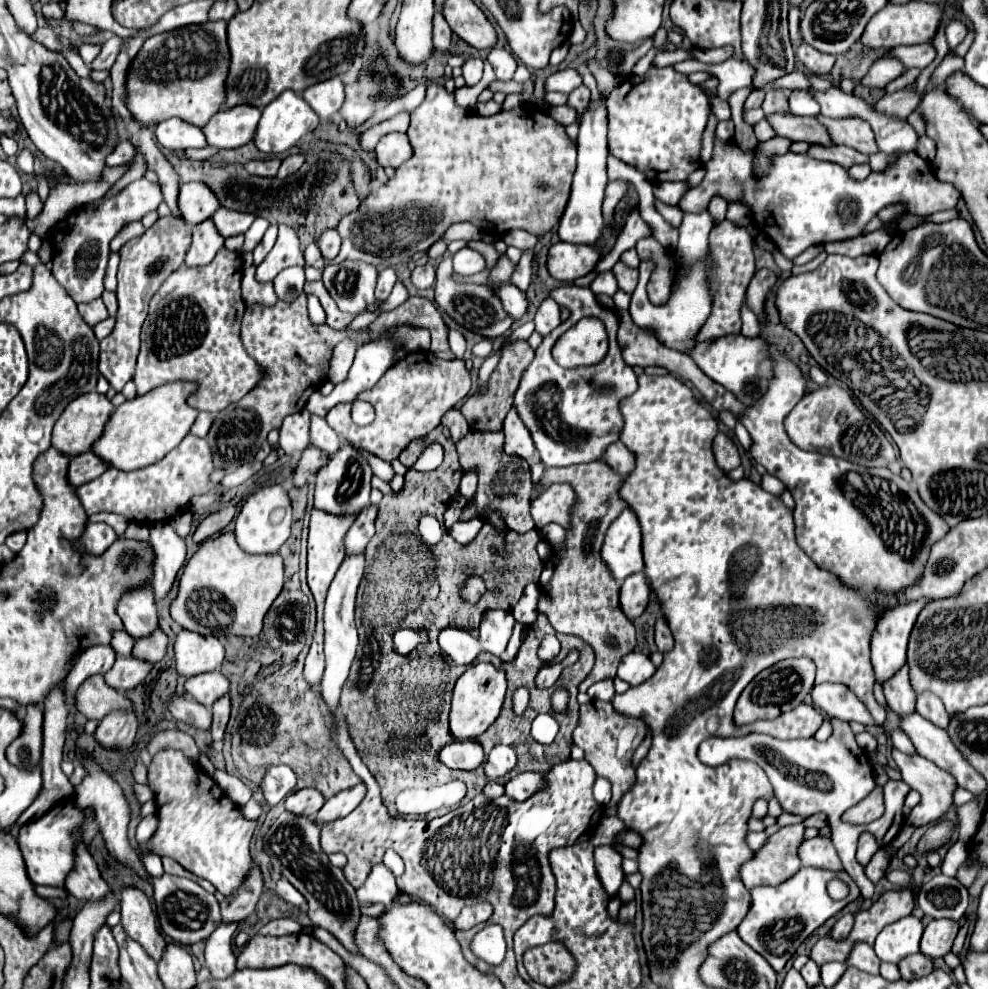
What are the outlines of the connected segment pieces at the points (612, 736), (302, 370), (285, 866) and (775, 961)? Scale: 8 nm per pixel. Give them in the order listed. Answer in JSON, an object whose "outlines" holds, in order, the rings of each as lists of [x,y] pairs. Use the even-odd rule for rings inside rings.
{"outlines":[[[[591,700],[589,704],[583,704],[583,706],[581,706],[581,718],[579,718],[579,724],[577,724],[575,732],[573,732],[573,742],[575,742],[579,748],[585,750],[585,760],[593,766],[595,774],[601,776],[601,778],[607,778],[607,780],[611,782],[611,786],[613,786],[613,798],[611,798],[611,804],[609,804],[609,810],[607,810],[611,816],[615,814],[615,806],[617,806],[619,798],[621,798],[621,796],[631,788],[631,784],[635,782],[635,768],[631,766],[631,756],[633,756],[633,754],[627,753],[631,750],[632,742],[633,750],[643,742],[645,734],[647,734],[647,726],[645,726],[643,720],[633,718],[633,716],[623,716],[623,714],[619,714],[619,712],[613,708],[611,702]]],[[[299,294],[295,300],[285,302],[277,300],[273,306],[249,304],[241,324],[243,346],[251,358],[267,368],[267,374],[251,394],[243,396],[239,402],[221,410],[207,434],[209,448],[213,452],[213,466],[231,470],[243,464],[249,464],[261,444],[267,440],[267,434],[279,428],[279,422],[293,412],[305,408],[307,398],[321,388],[327,362],[339,340],[353,336],[356,330],[331,330],[325,324],[313,326],[307,316],[307,294]]],[[[281,812],[273,826],[267,830],[265,852],[271,858],[275,870],[279,870],[305,898],[307,898],[307,914],[313,924],[331,932],[351,954],[361,954],[355,944],[355,930],[359,926],[361,908],[355,896],[353,886],[347,882],[341,868],[335,868],[327,854],[319,846],[319,828],[309,818],[297,818],[295,814]]],[[[801,868],[793,878],[785,880],[779,886],[757,886],[751,888],[751,908],[743,922],[739,924],[737,932],[745,944],[749,944],[755,952],[759,952],[773,970],[783,970],[787,960],[795,954],[795,950],[801,946],[801,942],[819,928],[825,920],[835,916],[841,908],[845,908],[849,902],[859,898],[859,886],[855,880],[845,872],[833,872],[833,870],[821,870],[821,868]],[[831,878],[841,878],[849,884],[849,896],[845,900],[831,900],[827,894],[827,882]]]]}

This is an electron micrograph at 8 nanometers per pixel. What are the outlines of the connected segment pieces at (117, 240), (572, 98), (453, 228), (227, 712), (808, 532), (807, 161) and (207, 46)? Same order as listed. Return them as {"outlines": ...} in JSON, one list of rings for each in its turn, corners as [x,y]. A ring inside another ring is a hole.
{"outlines":[[[[129,222],[129,224],[125,224],[125,226],[117,232],[117,236],[111,240],[111,250],[117,252],[127,240],[131,240],[131,238],[143,234],[143,230],[145,230],[145,228],[143,228],[141,222]]],[[[579,86],[579,88],[575,88],[575,90],[569,94],[567,106],[571,106],[571,108],[577,112],[577,124],[581,124],[583,114],[585,114],[585,110],[587,110],[587,104],[589,104],[589,88]]],[[[457,222],[451,224],[443,236],[445,242],[453,242],[453,240],[479,240],[481,238],[481,230],[477,226],[473,226],[471,222]]],[[[225,694],[223,698],[219,698],[219,700],[213,704],[211,712],[213,712],[211,736],[213,736],[213,740],[223,740],[225,728],[227,728],[229,716],[231,716],[231,698],[229,698],[229,694]]],[[[627,310],[619,312],[619,322],[617,340],[629,366],[663,366],[669,374],[689,380],[717,412],[733,410],[733,416],[743,422],[753,440],[751,456],[791,492],[795,500],[797,544],[819,568],[837,574],[843,582],[857,586],[869,598],[873,598],[873,588],[877,586],[881,590],[901,590],[919,580],[931,544],[943,538],[949,530],[947,522],[925,506],[915,488],[913,492],[907,490],[911,484],[901,476],[895,476],[891,470],[855,466],[843,458],[801,450],[791,442],[783,422],[799,398],[807,394],[807,378],[773,342],[769,342],[767,348],[773,362],[773,378],[769,380],[767,392],[751,406],[745,406],[734,394],[717,382],[711,382],[699,368],[695,368],[695,362],[687,354],[671,350],[651,334],[643,332],[631,320]]],[[[715,138],[715,152],[707,162],[703,182],[681,198],[679,208],[703,210],[713,194],[721,194],[725,200],[743,200],[755,212],[755,222],[761,232],[765,232],[787,258],[795,258],[809,246],[821,242],[827,244],[863,236],[865,224],[889,204],[905,202],[909,214],[921,216],[953,208],[961,198],[961,190],[949,182],[941,182],[935,176],[933,166],[917,152],[897,154],[897,160],[889,162],[883,172],[871,172],[865,180],[853,180],[843,166],[833,162],[793,152],[775,158],[769,174],[755,180],[751,162],[753,150],[741,152],[733,142],[721,142]]],[[[225,20],[183,26],[151,36],[145,44],[133,60],[127,80],[127,108],[139,122],[159,124],[167,118],[179,116],[201,128],[225,108],[225,82],[231,64]]]]}

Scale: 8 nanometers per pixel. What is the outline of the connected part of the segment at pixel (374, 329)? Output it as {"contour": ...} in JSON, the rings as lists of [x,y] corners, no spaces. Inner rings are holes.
{"contour":[[[415,296],[415,298],[409,298],[407,302],[403,302],[401,306],[397,306],[395,310],[381,314],[368,326],[369,340],[367,343],[383,336],[389,326],[397,326],[397,324],[413,324],[413,326],[428,329],[431,333],[430,351],[441,360],[455,358],[449,348],[449,340],[447,340],[449,330],[441,318],[437,306],[431,300]]]}

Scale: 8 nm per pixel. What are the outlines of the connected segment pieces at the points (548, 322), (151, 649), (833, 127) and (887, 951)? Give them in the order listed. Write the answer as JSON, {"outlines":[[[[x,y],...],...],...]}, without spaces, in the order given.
{"outlines":[[[[545,298],[535,314],[535,330],[541,336],[547,336],[557,326],[559,326],[559,304],[553,298]]],[[[157,628],[151,636],[135,642],[133,656],[149,662],[159,662],[167,652],[167,644],[169,644],[169,636],[161,628]]],[[[817,114],[815,118],[827,128],[833,144],[843,144],[863,154],[877,152],[873,130],[867,126],[869,122],[861,118],[825,118],[823,114]]],[[[905,916],[881,930],[875,940],[875,954],[881,962],[899,964],[903,958],[919,952],[923,924],[915,916]]]]}

